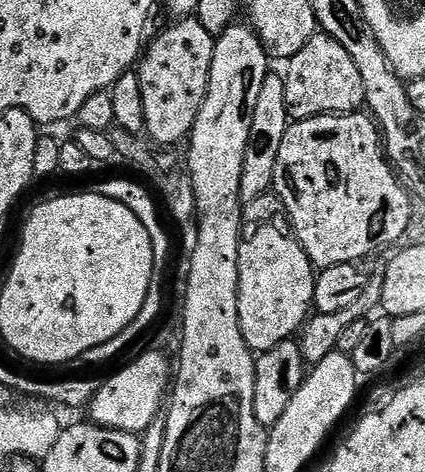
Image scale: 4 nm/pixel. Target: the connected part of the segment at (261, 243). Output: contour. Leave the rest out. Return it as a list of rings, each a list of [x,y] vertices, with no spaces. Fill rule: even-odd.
[[[269,194],[247,201],[242,208],[240,229],[240,257],[238,258],[238,322],[242,338],[253,353],[274,350],[284,340],[291,340],[305,327],[314,305],[314,286],[317,273],[312,259],[298,242],[288,211],[279,196]]]

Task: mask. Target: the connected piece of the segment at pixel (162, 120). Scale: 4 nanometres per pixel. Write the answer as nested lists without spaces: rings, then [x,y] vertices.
[[[180,18],[169,26],[165,32],[160,32],[156,37],[151,37],[150,43],[143,49],[142,55],[138,61],[138,71],[140,74],[140,81],[142,82],[142,102],[146,109],[146,126],[144,132],[146,133],[147,139],[151,143],[157,146],[172,146],[168,144],[176,144],[187,141],[192,134],[192,127],[194,122],[198,118],[198,112],[202,110],[202,102],[206,98],[206,90],[210,86],[210,62],[214,62],[214,46],[216,45],[216,36],[206,30],[206,26],[202,26],[202,22],[198,18]]]

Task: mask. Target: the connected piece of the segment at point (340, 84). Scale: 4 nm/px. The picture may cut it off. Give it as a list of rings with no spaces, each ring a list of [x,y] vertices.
[[[317,34],[286,62],[282,75],[286,86],[286,106],[293,121],[309,120],[315,116],[356,114],[365,107],[366,86],[354,66],[354,58],[327,34]]]

